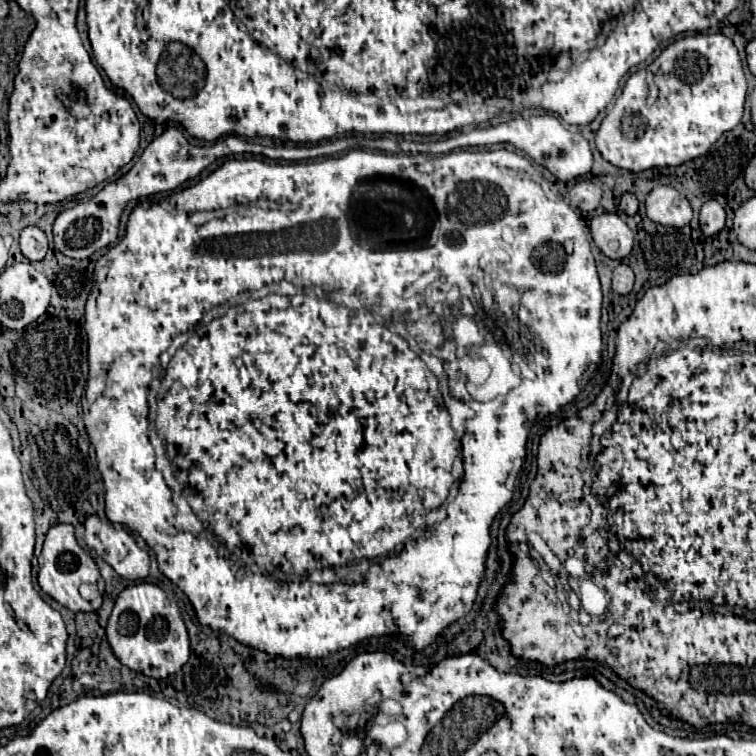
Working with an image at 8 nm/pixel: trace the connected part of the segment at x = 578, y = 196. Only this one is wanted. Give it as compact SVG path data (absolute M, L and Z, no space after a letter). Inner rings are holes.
M581 180L569 190L569 204L583 212L591 212L599 206L603 190L591 180Z

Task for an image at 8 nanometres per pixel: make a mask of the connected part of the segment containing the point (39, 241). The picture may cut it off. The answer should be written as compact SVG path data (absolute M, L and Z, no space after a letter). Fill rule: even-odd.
M27 226L21 230L19 246L21 246L23 256L27 256L29 260L43 260L49 250L47 234L37 226Z

